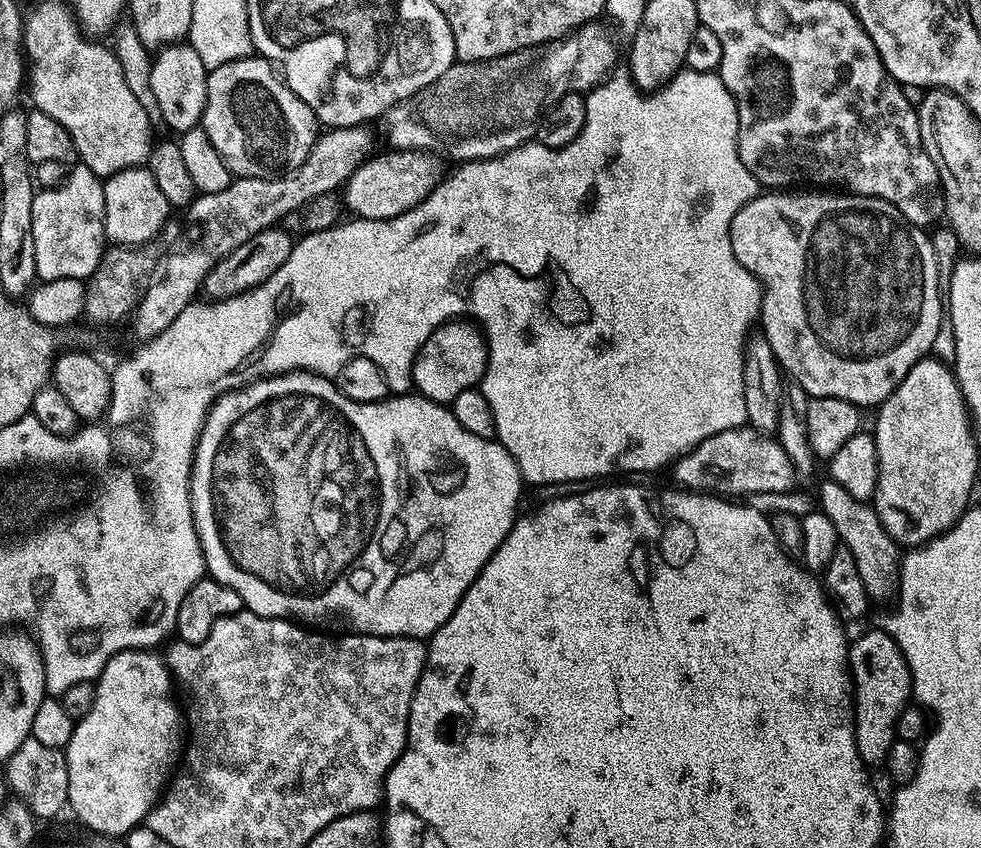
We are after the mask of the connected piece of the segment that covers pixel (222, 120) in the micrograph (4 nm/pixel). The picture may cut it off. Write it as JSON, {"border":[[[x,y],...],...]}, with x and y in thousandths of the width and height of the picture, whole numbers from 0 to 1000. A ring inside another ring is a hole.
{"border":[[[268,68],[230,73],[230,78],[222,78],[213,84],[212,114],[206,150],[210,158],[214,158],[218,177],[226,182],[226,191],[230,191],[230,196],[241,210],[258,208],[278,212],[281,208],[291,208],[304,200],[304,196],[312,191],[324,159],[324,143],[316,125],[312,125],[312,120],[308,120],[304,111],[294,105],[282,81]]]}

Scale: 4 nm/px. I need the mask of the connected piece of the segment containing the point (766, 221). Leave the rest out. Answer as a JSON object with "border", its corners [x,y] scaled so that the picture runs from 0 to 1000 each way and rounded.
{"border":[[[787,224],[782,229],[772,230],[770,236],[758,241],[752,252],[748,252],[744,267],[744,290],[748,295],[748,304],[752,304],[752,309],[756,309],[756,314],[760,314],[760,318],[765,318],[765,323],[769,323],[775,331],[777,348],[773,382],[774,386],[777,384],[775,387],[778,396],[784,401],[785,412],[788,413],[794,433],[800,440],[803,438],[803,443],[814,452],[825,468],[858,469],[874,479],[896,479],[917,454],[919,446],[928,441],[931,432],[949,416],[958,377],[964,373],[956,309],[949,277],[939,265],[929,264],[913,246],[912,241],[894,231],[874,231],[860,224]]]}

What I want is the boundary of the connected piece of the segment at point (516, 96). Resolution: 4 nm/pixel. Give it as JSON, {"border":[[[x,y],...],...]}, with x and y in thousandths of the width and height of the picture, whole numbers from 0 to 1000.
{"border":[[[604,26],[594,28],[592,33],[586,38],[579,39],[573,47],[563,47],[559,52],[549,52],[547,57],[533,57],[530,61],[522,61],[518,66],[509,66],[508,68],[499,68],[498,71],[488,71],[482,75],[463,74],[459,78],[459,83],[455,83],[455,87],[451,87],[449,94],[444,94],[438,101],[434,101],[426,111],[422,111],[419,118],[412,118],[408,123],[402,124],[398,131],[393,133],[393,143],[396,142],[396,165],[401,176],[422,175],[434,179],[453,182],[457,178],[459,183],[465,188],[465,191],[484,191],[486,189],[498,189],[501,184],[510,184],[514,179],[518,179],[521,175],[528,175],[532,170],[539,169],[545,162],[546,154],[550,152],[550,144],[555,136],[565,126],[577,111],[582,108],[590,108],[598,111],[613,98],[625,84],[624,74],[628,71],[628,52],[624,48],[624,42],[615,33],[615,27]]]}

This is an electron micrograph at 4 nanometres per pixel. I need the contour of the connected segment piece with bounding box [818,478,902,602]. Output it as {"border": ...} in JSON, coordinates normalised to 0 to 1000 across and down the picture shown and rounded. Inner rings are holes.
{"border":[[[840,564],[836,571],[834,599],[842,606],[842,611],[846,611],[846,616],[850,616],[850,625],[854,625],[859,645],[871,653],[871,664],[875,666],[875,677],[879,680],[879,691],[883,691],[886,709],[908,709],[917,696],[919,646],[901,624],[893,600],[888,593],[866,587],[866,583],[862,583],[862,578],[858,578],[858,573],[854,573],[854,568],[847,564]]]}

